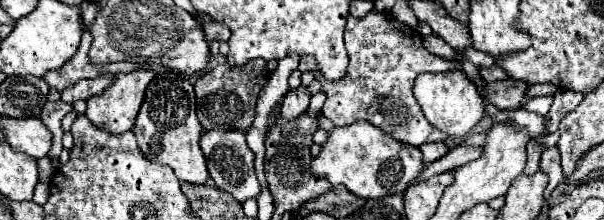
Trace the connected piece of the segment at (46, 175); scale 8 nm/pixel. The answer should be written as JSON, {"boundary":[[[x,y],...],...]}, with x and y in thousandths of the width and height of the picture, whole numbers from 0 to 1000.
{"boundary":[[[79,714],[65,723],[61,732],[61,755],[66,823],[83,836],[86,805],[93,782],[91,764],[83,736],[83,723]]]}

